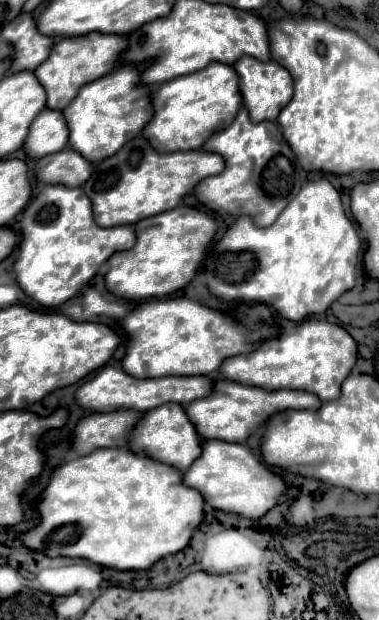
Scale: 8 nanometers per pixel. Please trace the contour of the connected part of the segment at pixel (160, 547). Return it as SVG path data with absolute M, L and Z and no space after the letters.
M98 448L52 470L48 484L36 502L40 520L34 528L20 532L18 538L30 550L44 552L50 558L70 556L116 570L146 570L160 558L176 554L188 546L192 532L202 522L202 506L204 500L200 500L200 492L184 488L176 468L156 464L156 460L148 460L144 456L132 456L128 448Z

